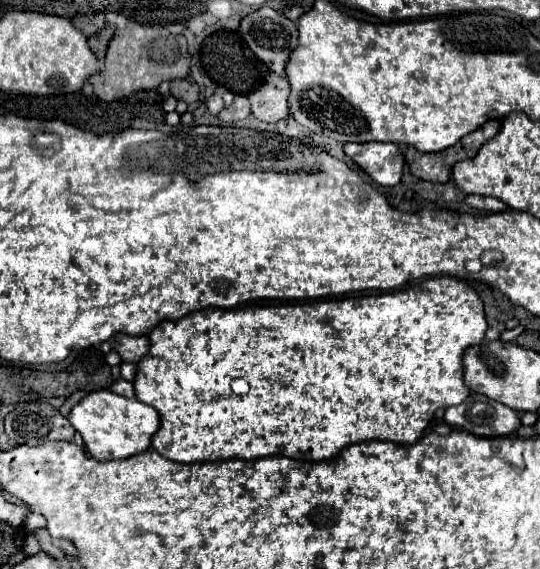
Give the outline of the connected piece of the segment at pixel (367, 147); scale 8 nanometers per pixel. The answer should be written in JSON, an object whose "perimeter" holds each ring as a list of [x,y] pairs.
{"perimeter":[[[345,143],[343,151],[375,183],[395,185],[401,181],[405,157],[395,143]]]}

